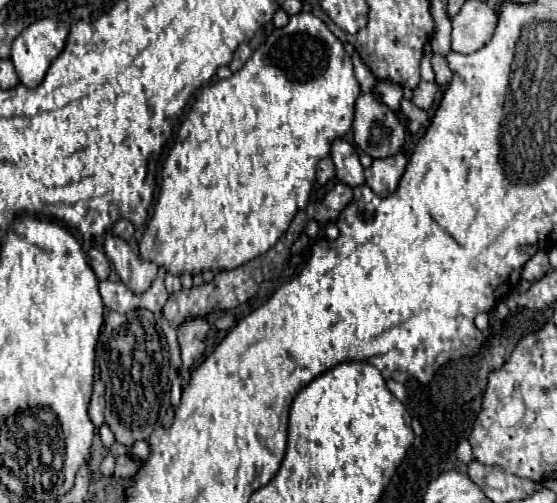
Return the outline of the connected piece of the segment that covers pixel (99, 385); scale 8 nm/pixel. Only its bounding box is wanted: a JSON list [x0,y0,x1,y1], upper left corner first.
[89,378,105,428]

